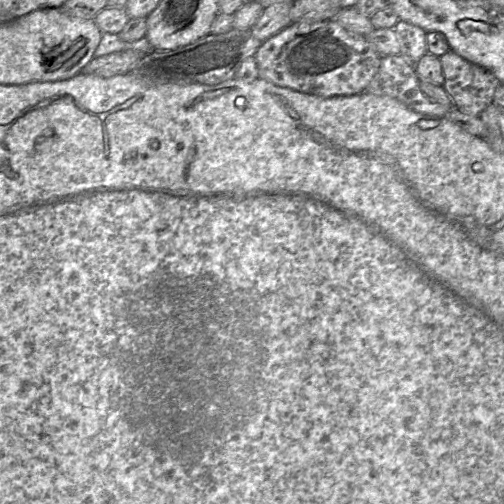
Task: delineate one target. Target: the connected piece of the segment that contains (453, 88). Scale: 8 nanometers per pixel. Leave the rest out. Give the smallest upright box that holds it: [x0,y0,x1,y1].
[439,50,500,116]

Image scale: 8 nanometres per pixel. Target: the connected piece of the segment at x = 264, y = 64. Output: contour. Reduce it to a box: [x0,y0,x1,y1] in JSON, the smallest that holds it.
[255,19,383,98]

